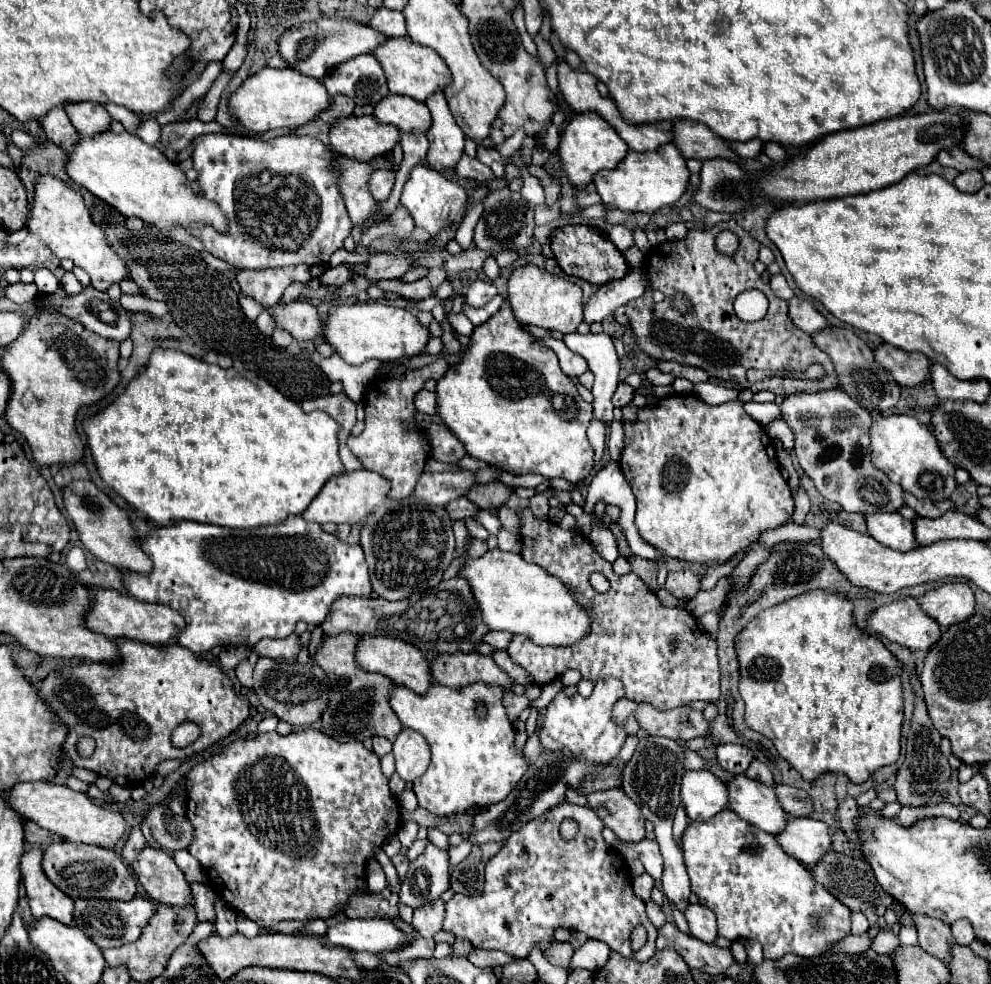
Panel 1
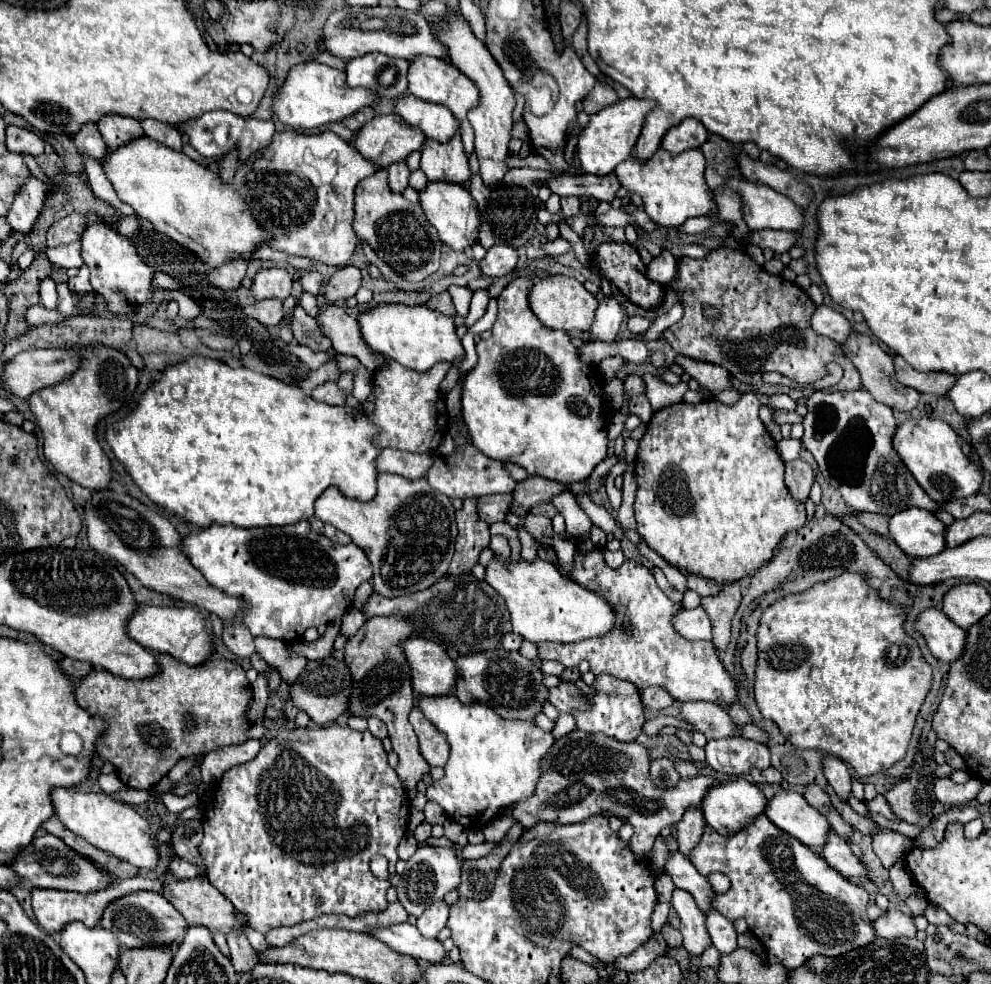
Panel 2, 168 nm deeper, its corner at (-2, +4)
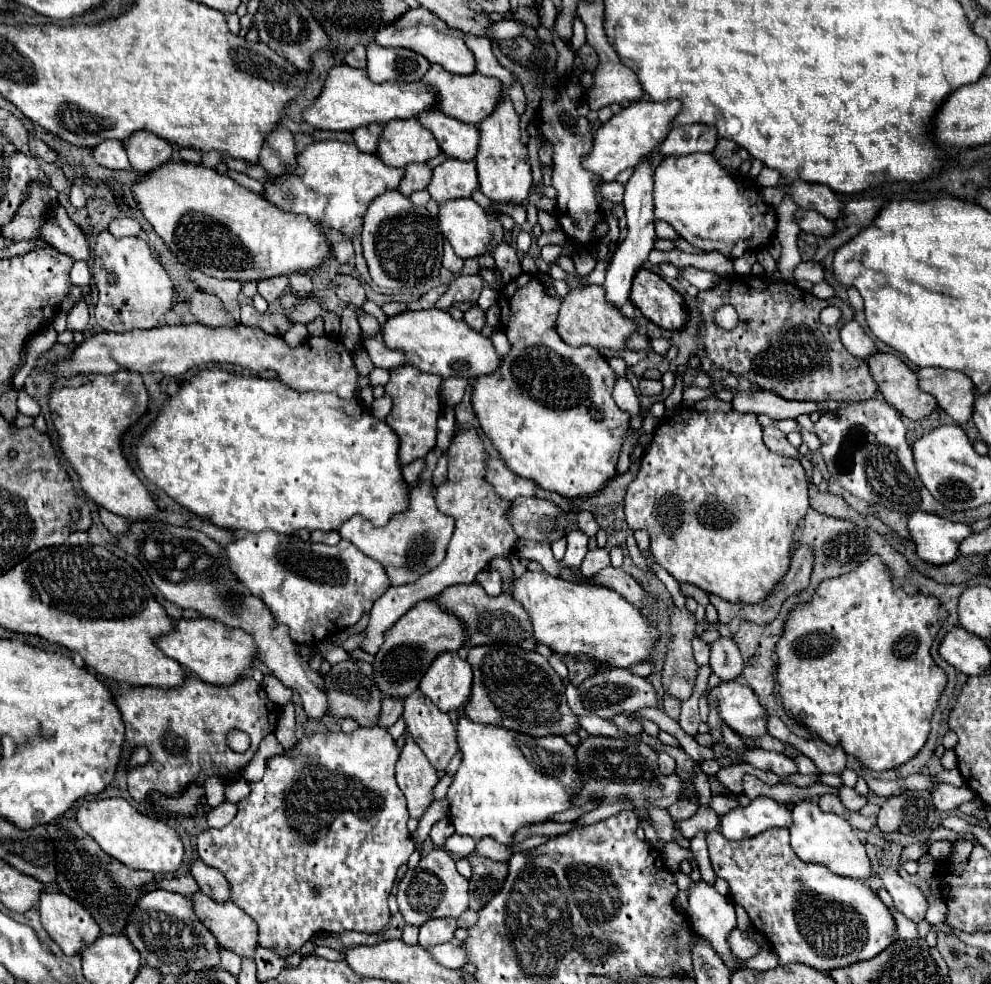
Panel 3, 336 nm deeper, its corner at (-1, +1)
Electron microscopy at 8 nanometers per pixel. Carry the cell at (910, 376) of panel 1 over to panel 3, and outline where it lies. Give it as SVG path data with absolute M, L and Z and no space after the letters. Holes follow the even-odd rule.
M919 369L919 385L935 395L939 407L957 423L967 423L973 413L973 381L965 373L945 369Z

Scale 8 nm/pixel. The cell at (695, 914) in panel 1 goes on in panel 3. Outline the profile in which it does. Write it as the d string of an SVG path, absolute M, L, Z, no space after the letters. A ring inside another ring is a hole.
M735 929L729 935L729 943L731 943L733 953L737 953L737 957L741 957L743 961L755 957L761 951L761 947L753 939L749 939L749 935L745 931L739 931L739 929Z

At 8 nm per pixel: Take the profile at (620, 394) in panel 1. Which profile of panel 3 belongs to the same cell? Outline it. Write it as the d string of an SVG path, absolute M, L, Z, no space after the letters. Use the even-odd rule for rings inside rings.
M641 379L639 391L641 391L641 395L651 397L651 395L659 395L663 391L663 385L661 385L661 381L655 381L655 379Z

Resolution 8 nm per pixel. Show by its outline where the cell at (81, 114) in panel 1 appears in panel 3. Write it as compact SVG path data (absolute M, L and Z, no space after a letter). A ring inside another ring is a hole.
M137 133L137 137L133 137L125 149L133 169L139 173L151 173L175 159L173 145L161 141L159 137L149 137L149 133Z

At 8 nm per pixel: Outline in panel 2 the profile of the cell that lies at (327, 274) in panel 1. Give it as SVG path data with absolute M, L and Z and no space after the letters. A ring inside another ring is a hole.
M304 272L304 276L300 278L300 282L302 282L302 288L306 292L310 292L310 294L316 296L322 290L322 286L324 286L324 276L320 272Z

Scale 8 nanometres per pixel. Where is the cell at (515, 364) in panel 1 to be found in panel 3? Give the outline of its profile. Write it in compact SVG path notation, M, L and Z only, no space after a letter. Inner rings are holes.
M521 273L503 285L497 305L501 309L501 329L511 341L511 353L503 359L499 371L475 379L473 409L485 435L493 441L495 449L513 473L533 479L539 487L569 499L587 499L597 495L607 481L617 475L617 459L631 419L631 415L619 409L611 397L617 373L607 365L605 357L597 349L571 347L559 337L555 325L561 299L551 297L537 277ZM545 363L551 365L551 375L541 371Z

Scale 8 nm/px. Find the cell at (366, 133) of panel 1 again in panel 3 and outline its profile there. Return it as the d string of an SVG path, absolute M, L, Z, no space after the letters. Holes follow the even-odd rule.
M417 119L389 121L381 133L377 155L385 165L405 167L409 163L425 163L441 153L433 133Z

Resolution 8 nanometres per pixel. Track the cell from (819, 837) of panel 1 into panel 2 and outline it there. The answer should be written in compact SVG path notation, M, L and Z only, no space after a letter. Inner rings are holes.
M830 830L830 834L826 834L826 842L822 846L820 856L828 862L830 868L834 868L838 874L842 874L846 878L866 874L864 864L852 854L850 844L844 838L840 838L834 830Z

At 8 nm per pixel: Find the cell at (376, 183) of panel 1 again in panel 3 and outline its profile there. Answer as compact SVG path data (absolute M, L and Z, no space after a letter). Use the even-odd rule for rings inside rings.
M427 163L407 165L405 167L405 177L403 177L401 185L399 185L399 193L409 197L413 191L425 189L429 185L429 181L431 181L431 175L433 175L433 169Z

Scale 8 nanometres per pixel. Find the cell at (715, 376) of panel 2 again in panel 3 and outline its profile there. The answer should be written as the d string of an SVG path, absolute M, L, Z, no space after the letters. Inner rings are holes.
M737 391L733 399L733 409L739 413L765 413L771 419L795 419L799 415L811 415L811 413L829 413L835 411L831 407L819 405L819 403L799 403L799 401L787 401L779 397L777 393L769 391Z

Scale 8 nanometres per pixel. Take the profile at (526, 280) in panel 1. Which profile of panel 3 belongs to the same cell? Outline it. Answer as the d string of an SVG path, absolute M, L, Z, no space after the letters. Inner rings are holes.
M589 285L581 289L569 291L569 295L561 303L559 319L557 319L557 329L563 337L565 343L573 347L589 345L595 349L611 349L611 351L621 351L625 349L627 339L637 331L637 323L621 313L615 305L611 305L605 299L605 289L599 285Z

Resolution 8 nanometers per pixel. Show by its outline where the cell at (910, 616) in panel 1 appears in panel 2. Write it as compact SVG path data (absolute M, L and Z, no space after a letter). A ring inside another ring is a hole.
M940 608L922 610L914 622L914 630L924 636L930 652L942 662L952 662L958 654L962 654L966 630L946 618Z

